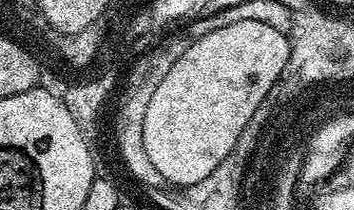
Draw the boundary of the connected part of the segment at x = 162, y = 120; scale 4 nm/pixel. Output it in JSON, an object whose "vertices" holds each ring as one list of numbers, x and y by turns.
{"vertices":[[252,20,238,21,237,24,228,25,226,28,210,32,207,36,196,38,187,45,185,52,177,60,177,64,173,64,170,74,166,75,165,80,158,85,157,92,154,93,153,100,150,101,149,110,145,116,145,152,148,153,149,159,152,160,154,167,157,168,157,172,163,177,164,183,170,184,175,188,195,185,199,181,209,177,221,165,238,144,239,137,245,131,246,125,251,121,253,112,257,111,257,106,264,101,264,95,268,95,269,88,273,88,275,84,280,83,283,69,288,69,291,60,290,50,291,39,286,33,278,31,272,25,261,24,258,21]]}

